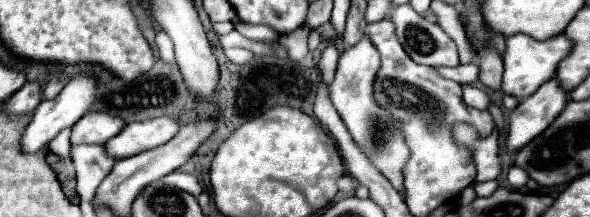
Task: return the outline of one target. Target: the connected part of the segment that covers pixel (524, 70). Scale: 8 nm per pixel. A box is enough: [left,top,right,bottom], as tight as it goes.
[503,34,573,98]

